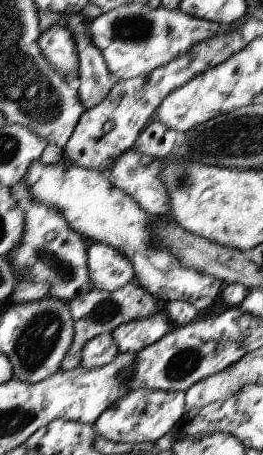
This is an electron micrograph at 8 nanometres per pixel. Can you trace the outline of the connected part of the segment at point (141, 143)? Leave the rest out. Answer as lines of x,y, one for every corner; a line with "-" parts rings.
153,119
138,136
134,148
141,154
164,159
176,145
176,133
176,130

